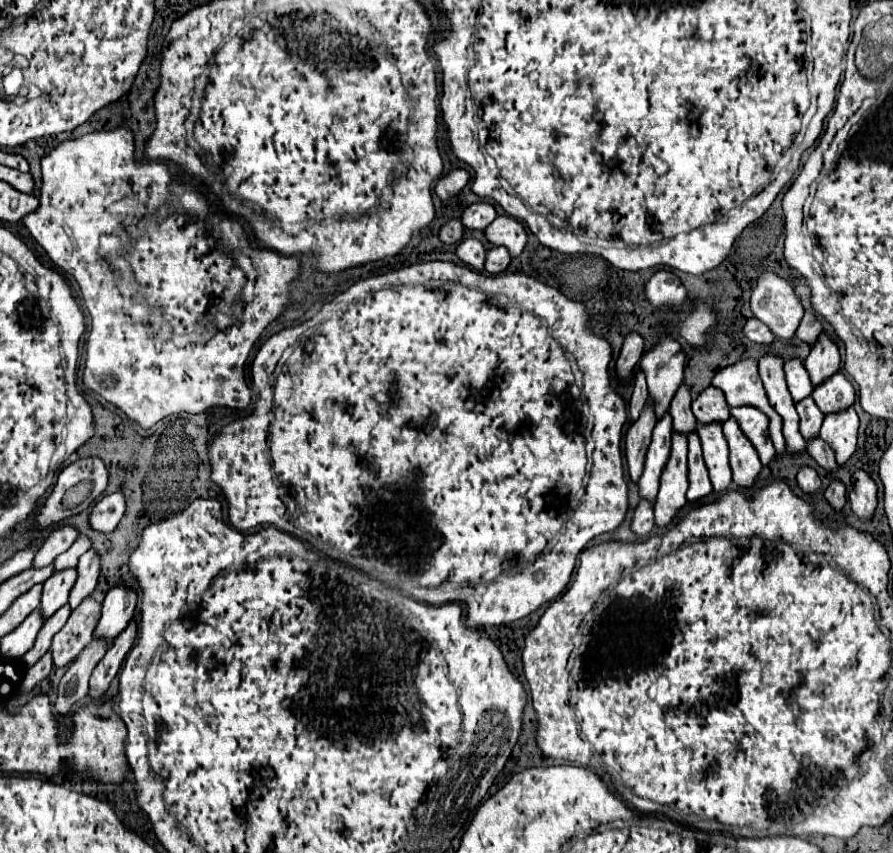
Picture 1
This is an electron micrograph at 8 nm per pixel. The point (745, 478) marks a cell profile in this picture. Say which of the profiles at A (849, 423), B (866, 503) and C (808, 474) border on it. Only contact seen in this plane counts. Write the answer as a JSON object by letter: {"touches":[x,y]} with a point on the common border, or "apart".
{"A":"apart","B":"apart","C":"apart"}

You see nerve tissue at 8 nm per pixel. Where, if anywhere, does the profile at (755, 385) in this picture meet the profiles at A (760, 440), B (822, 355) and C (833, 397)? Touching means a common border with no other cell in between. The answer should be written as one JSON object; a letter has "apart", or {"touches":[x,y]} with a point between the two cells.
{"A":{"touches":[768,423]},"B":"apart","C":"apart"}

